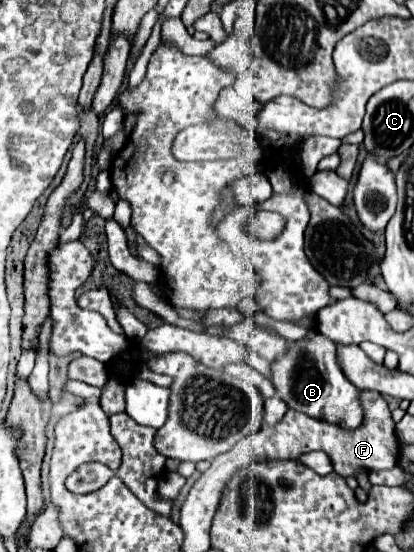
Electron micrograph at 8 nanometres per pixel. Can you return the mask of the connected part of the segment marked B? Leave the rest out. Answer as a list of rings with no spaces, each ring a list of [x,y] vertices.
[[[310,330],[308,338],[288,342],[288,352],[272,364],[272,384],[288,408],[308,414],[316,420],[356,430],[364,422],[364,408],[360,404],[360,390],[348,382],[336,360],[336,344],[324,338],[318,330]]]

